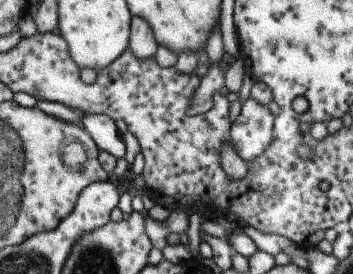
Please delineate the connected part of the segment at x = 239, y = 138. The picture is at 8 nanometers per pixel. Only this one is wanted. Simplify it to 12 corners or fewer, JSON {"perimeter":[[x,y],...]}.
{"perimeter":[[248,97],[230,126],[230,144],[248,162],[272,141],[273,115]]}

